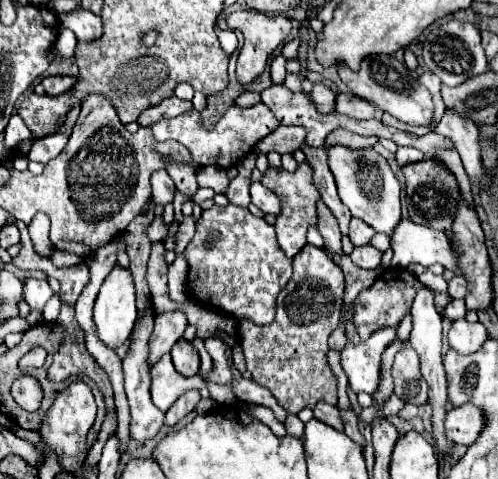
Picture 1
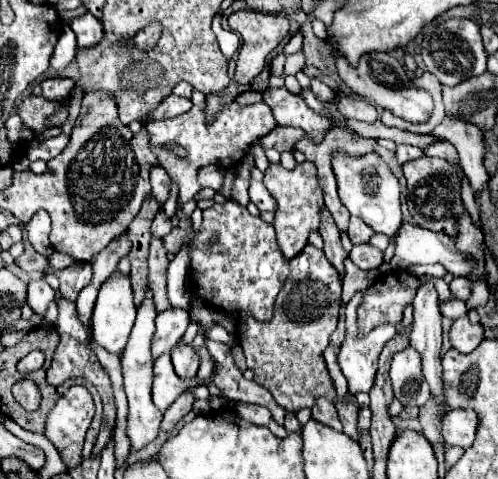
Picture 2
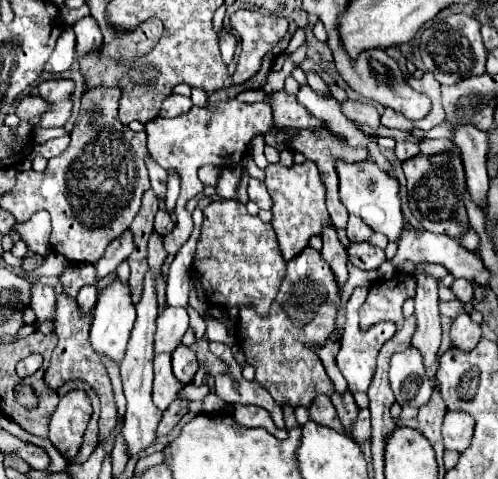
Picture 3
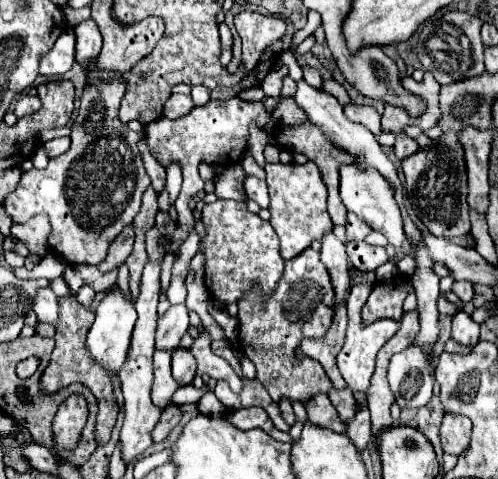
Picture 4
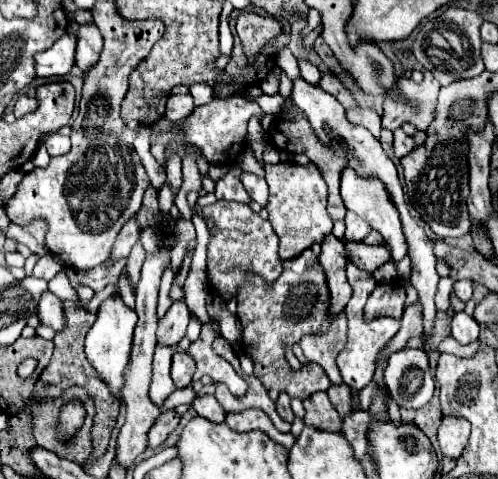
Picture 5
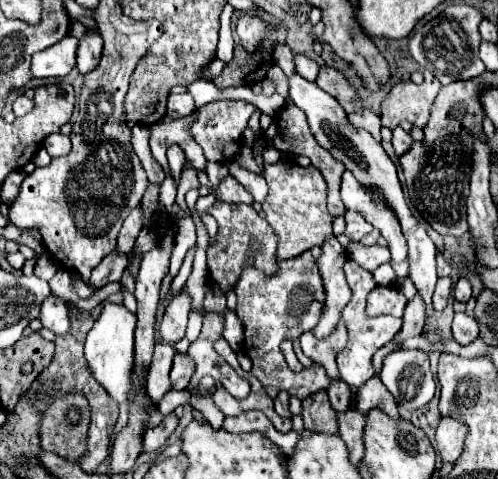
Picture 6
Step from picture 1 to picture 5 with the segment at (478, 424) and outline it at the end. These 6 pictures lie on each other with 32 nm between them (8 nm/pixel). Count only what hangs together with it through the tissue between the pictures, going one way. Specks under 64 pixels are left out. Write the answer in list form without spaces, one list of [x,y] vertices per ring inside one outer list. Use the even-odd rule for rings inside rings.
[[[444,416],[438,428],[438,442],[444,456],[458,458],[468,444],[470,436],[470,422],[462,416]]]

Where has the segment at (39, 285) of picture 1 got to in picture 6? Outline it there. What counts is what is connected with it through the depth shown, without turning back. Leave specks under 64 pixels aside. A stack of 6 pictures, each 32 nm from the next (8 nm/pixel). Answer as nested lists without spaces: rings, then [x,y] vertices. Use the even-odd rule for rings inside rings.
[[[54,294],[48,296],[42,304],[40,304],[40,322],[50,328],[54,334],[64,334],[70,328],[70,320],[68,320],[68,306],[64,300],[56,298]]]

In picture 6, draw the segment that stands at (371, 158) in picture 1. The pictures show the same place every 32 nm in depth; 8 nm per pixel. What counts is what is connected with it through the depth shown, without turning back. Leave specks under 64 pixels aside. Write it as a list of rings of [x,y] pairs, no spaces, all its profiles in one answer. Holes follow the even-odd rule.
[[[342,176],[342,202],[348,210],[356,210],[370,222],[388,242],[392,262],[402,262],[408,254],[406,240],[400,232],[400,222],[392,208],[382,200],[376,186],[364,186],[354,176]]]

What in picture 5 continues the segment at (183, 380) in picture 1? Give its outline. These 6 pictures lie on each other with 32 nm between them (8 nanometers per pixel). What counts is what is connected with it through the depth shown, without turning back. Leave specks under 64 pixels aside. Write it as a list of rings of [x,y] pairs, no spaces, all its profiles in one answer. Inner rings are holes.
[[[156,348],[154,352],[154,372],[150,384],[150,398],[156,406],[162,406],[164,400],[176,390],[170,378],[170,362],[172,362],[172,348]]]

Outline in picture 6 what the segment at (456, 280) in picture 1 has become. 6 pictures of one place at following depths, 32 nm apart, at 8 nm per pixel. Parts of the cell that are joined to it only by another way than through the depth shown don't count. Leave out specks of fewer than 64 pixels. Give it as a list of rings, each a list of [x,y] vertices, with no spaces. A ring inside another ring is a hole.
[[[460,278],[460,280],[456,282],[456,286],[454,286],[454,296],[456,296],[456,300],[460,300],[460,302],[468,302],[468,300],[470,300],[470,296],[472,296],[472,286],[470,286],[470,282],[468,282],[466,278]]]

